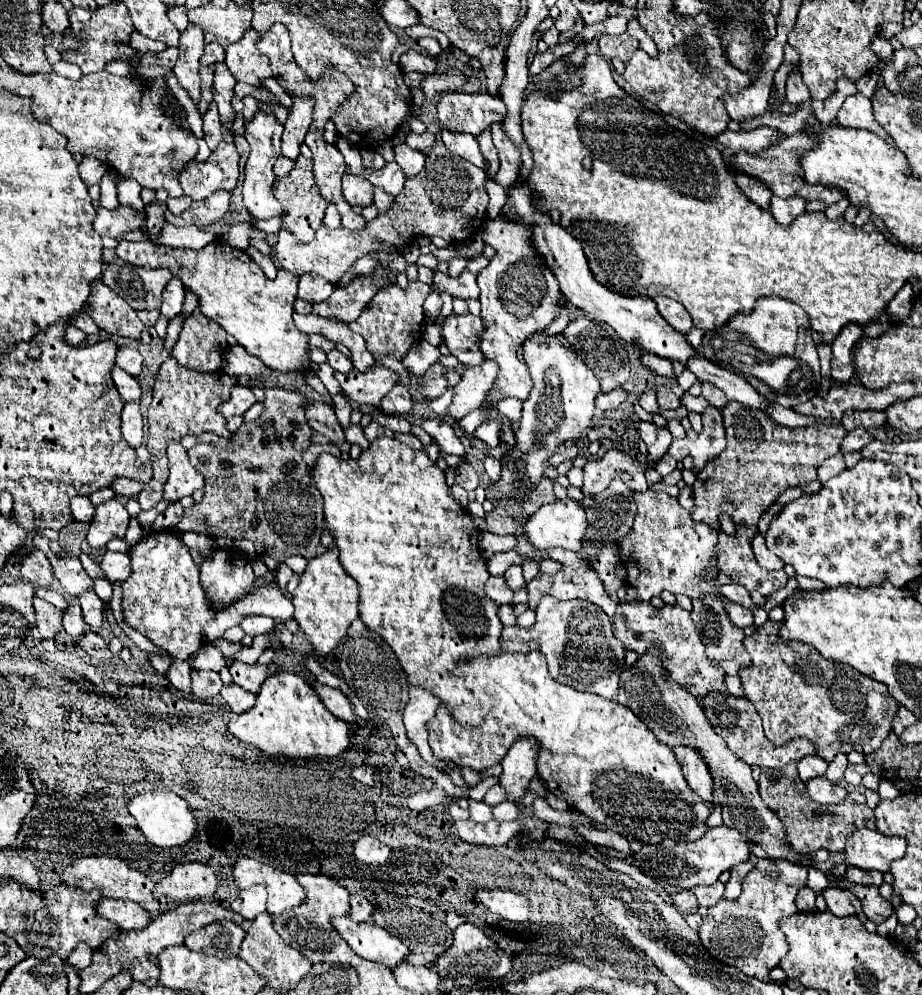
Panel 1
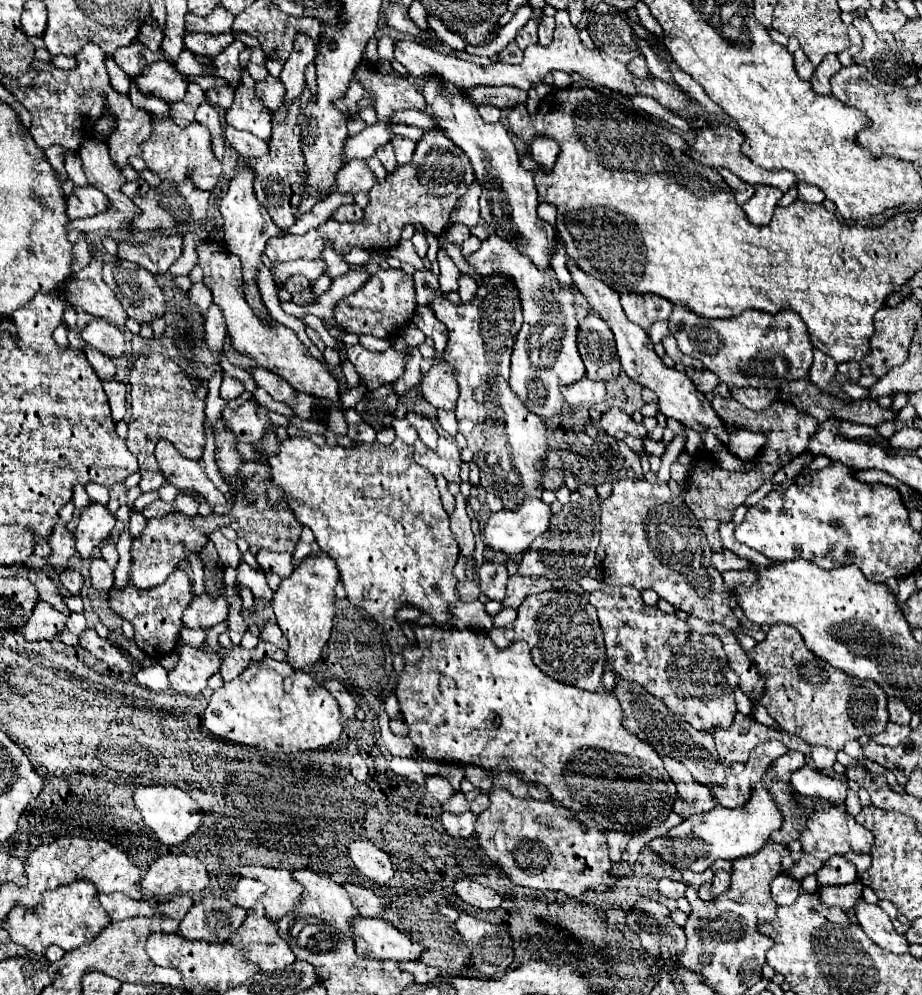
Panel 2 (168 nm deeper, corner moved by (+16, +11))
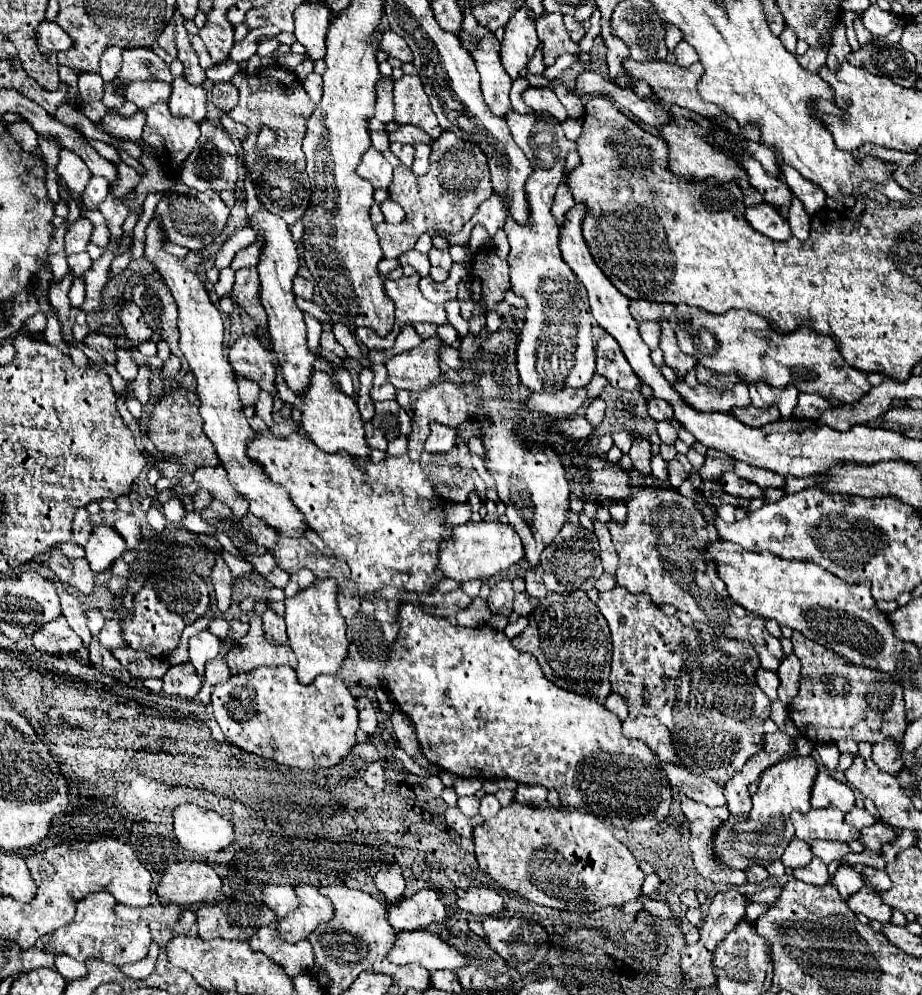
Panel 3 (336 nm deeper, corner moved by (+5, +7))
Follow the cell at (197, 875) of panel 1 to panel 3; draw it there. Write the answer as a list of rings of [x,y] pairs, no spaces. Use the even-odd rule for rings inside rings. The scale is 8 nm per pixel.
[[[177,862],[163,872],[161,882],[157,884],[157,896],[163,906],[211,904],[221,898],[221,884],[221,878],[211,866],[199,862]]]

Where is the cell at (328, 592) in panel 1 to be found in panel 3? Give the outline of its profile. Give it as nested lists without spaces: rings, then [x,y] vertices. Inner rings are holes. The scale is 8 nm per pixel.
[[[315,580],[315,584],[293,598],[285,600],[285,626],[289,646],[293,648],[299,664],[297,678],[301,684],[311,684],[319,674],[335,674],[347,656],[345,620],[337,608],[335,580]]]

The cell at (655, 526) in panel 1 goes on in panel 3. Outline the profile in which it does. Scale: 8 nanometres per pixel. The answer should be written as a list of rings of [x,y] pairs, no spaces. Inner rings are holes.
[[[641,488],[627,500],[627,508],[629,516],[623,526],[609,520],[609,532],[619,556],[617,582],[633,594],[649,594],[657,606],[671,604],[687,612],[695,622],[711,626],[717,636],[749,642],[757,650],[763,668],[777,672],[785,658],[781,642],[767,632],[761,616],[737,618],[723,580],[711,572],[711,564],[703,564],[701,546],[707,544],[709,536],[703,528],[707,522],[697,506],[671,488]]]

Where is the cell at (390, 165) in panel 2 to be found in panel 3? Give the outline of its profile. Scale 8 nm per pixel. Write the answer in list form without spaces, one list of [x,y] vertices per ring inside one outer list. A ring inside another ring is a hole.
[[[393,142],[393,144],[391,144],[391,150],[395,152],[395,156],[397,156],[405,166],[411,166],[411,164],[413,164],[415,148],[413,148],[411,144],[399,144],[399,142]]]

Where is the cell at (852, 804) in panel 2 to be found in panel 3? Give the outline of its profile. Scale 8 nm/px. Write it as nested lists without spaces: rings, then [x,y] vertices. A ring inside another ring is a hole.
[[[853,808],[851,812],[845,814],[845,822],[851,824],[851,826],[855,826],[855,828],[859,828],[859,830],[875,824],[878,820],[879,818],[875,818],[873,814],[869,814],[865,808]]]

